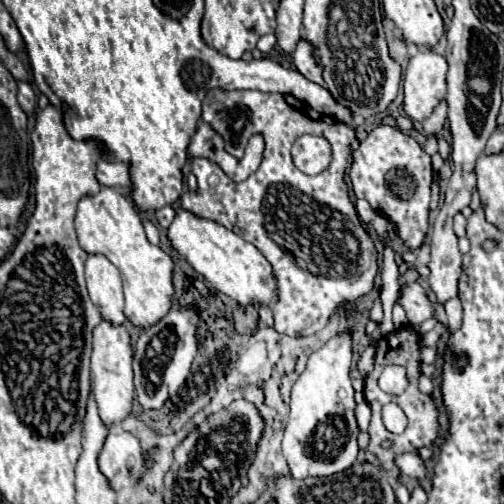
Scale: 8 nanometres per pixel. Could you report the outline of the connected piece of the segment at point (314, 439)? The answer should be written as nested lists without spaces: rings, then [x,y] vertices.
[[[337,333],[321,349],[311,353],[305,371],[291,391],[289,425],[283,437],[283,455],[295,479],[327,477],[351,467],[357,459],[355,399],[349,379],[351,333]]]

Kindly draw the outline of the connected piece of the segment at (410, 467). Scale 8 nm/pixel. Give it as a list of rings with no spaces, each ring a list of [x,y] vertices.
[[[403,453],[403,455],[399,455],[395,459],[395,463],[397,463],[397,467],[401,469],[403,475],[409,475],[409,477],[413,477],[417,481],[425,479],[425,475],[427,475],[425,463],[417,453]]]

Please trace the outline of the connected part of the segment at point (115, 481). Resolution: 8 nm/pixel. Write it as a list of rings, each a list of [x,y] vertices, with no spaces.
[[[111,431],[99,455],[99,469],[115,491],[135,485],[143,475],[143,451],[135,435]]]

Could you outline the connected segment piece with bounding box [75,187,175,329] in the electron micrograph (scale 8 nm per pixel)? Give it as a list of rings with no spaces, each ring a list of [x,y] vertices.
[[[103,187],[101,193],[85,197],[77,207],[77,235],[87,253],[103,253],[119,271],[125,293],[125,315],[141,329],[159,323],[171,309],[173,299],[173,259],[145,237],[141,217],[131,199],[113,187]]]

